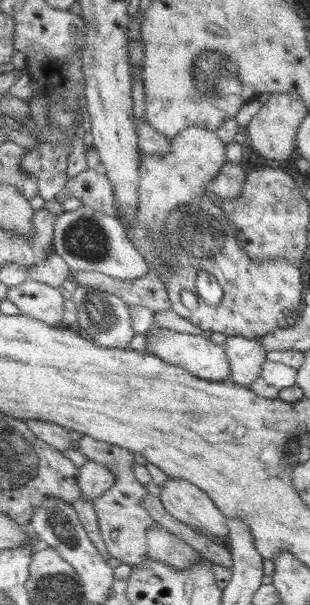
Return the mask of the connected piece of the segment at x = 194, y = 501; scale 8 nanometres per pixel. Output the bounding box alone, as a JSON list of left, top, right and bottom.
[160,478,230,550]

